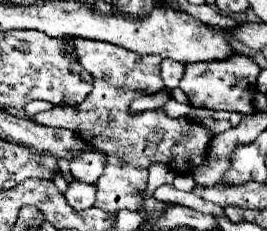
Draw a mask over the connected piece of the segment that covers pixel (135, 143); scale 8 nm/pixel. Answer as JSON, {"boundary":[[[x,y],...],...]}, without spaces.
{"boundary":[[[74,37],[74,49],[78,53],[80,63],[94,77],[92,93],[80,105],[64,105],[54,107],[50,111],[40,111],[32,119],[40,125],[70,129],[78,137],[82,137],[90,147],[106,155],[104,173],[96,183],[96,207],[110,213],[118,213],[122,209],[138,211],[140,197],[146,189],[148,167],[152,163],[164,163],[176,173],[190,173],[208,155],[212,135],[202,125],[184,117],[166,117],[164,111],[144,111],[142,115],[134,117],[128,113],[130,103],[138,95],[152,95],[164,91],[164,83],[160,77],[160,57],[142,57],[104,41],[80,37]]]}

